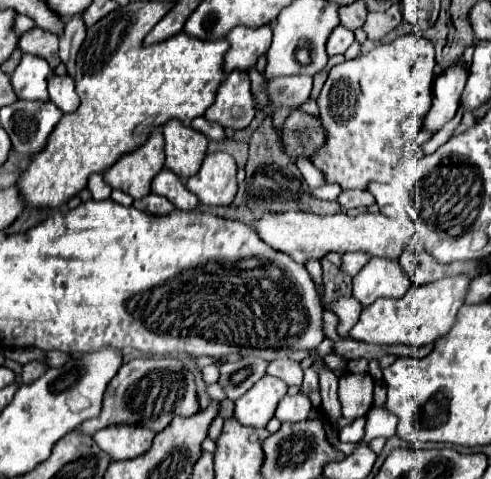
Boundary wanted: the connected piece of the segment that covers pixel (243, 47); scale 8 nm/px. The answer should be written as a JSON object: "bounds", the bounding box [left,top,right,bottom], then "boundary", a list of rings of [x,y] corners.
{"bounds":[224,26,272,72],"boundary":[[[238,26],[228,32],[226,36],[230,40],[230,50],[224,58],[224,72],[232,70],[248,70],[256,64],[256,60],[266,54],[272,42],[272,28],[260,26],[260,28],[248,28]]]}

